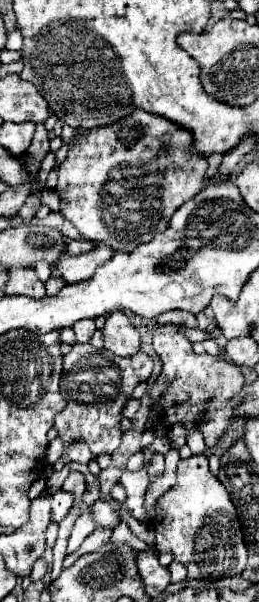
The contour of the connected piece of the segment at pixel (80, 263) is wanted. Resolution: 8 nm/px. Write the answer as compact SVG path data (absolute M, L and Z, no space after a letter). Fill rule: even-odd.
M96 245L94 251L80 255L80 257L64 255L58 261L58 265L54 267L54 273L60 279L64 279L64 283L68 283L68 285L86 281L86 279L90 279L90 275L94 275L94 267L98 267L98 263L104 263L106 259L110 259L110 255L112 255L112 251L102 245Z

